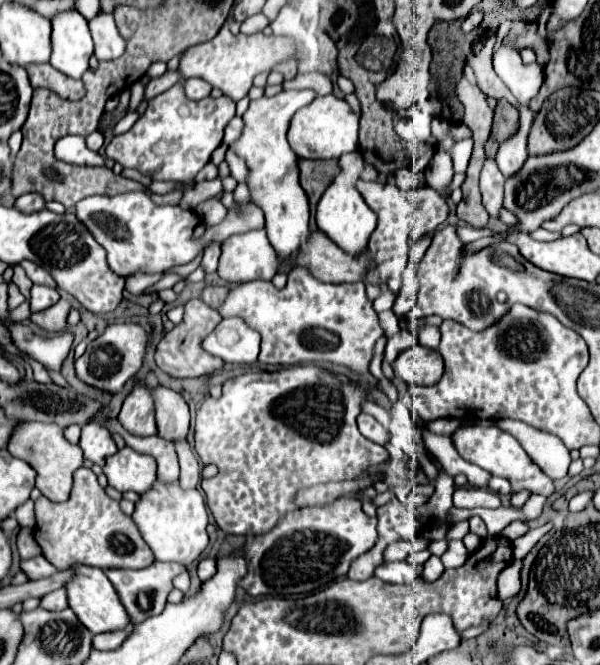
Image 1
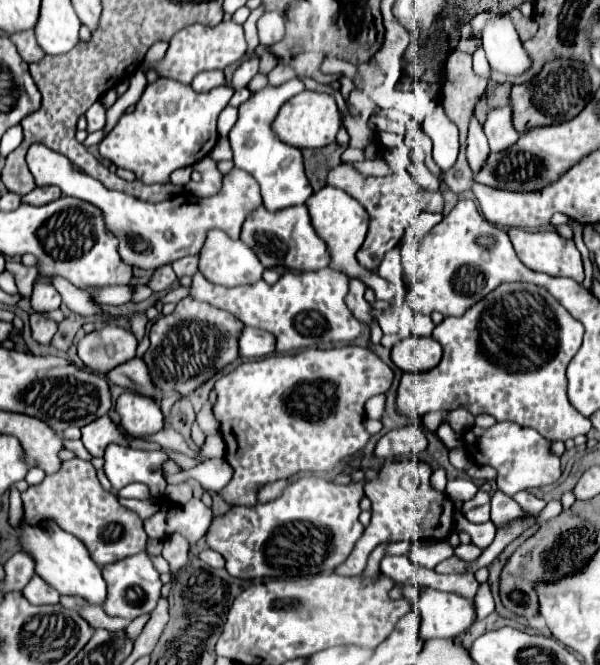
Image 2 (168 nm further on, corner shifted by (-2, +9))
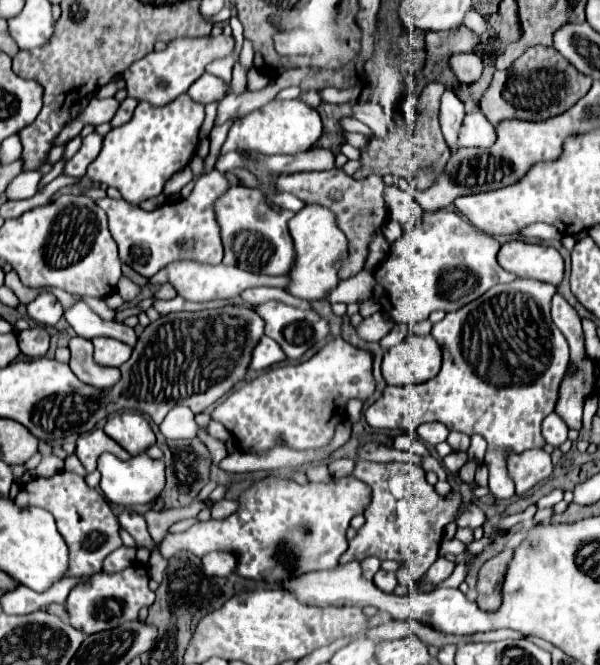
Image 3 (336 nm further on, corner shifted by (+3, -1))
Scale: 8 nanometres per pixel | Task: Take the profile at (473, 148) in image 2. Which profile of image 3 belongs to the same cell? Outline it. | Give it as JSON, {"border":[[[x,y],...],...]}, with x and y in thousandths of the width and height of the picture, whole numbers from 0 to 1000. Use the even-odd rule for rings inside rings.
{"border":[[[743,135],[737,141],[737,156],[733,156],[733,189],[737,189],[737,202],[750,220],[753,229],[763,229],[763,198],[767,189],[773,183],[773,156],[760,147],[760,141],[753,135]]]}

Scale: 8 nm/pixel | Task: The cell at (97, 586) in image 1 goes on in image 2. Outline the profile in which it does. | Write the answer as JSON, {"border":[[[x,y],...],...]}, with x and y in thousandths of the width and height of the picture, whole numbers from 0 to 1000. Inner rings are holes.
{"border":[[[38,785],[28,800],[32,800],[35,827],[48,830],[48,836],[55,836],[62,848],[62,866],[68,866],[98,893],[128,893],[152,908],[168,908],[175,902],[178,884],[168,866],[168,854],[148,839],[148,830],[142,818],[135,818],[135,812],[108,800],[105,794],[95,794],[95,788],[88,785],[58,788],[58,791]]]}

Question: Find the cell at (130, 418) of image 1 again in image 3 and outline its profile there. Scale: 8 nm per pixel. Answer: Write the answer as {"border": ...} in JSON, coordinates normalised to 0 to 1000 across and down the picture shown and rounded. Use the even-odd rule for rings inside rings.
{"border":[[[230,620],[190,623],[177,635],[173,650],[183,659],[190,659],[203,674],[210,674],[220,686],[240,680],[247,671],[253,671],[260,665],[260,656],[250,644],[250,635]]]}

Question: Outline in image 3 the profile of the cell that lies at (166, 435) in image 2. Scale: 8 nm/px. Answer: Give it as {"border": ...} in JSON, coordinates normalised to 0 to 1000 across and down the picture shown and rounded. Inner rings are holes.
{"border":[[[157,644],[153,650],[143,650],[143,653],[137,653],[130,659],[127,686],[133,689],[133,695],[140,698],[140,704],[147,710],[157,710],[160,707],[163,686],[173,683],[173,680],[187,680],[190,686],[197,686],[203,692],[213,692],[217,689],[217,683],[197,665],[190,665],[183,656],[177,656],[170,644]]]}

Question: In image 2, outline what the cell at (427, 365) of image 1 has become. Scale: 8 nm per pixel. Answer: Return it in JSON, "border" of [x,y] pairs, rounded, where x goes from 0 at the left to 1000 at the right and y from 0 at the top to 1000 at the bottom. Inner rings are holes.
{"border":[[[682,505],[652,526],[652,541],[672,559],[712,559],[735,541],[735,517],[718,505]]]}

